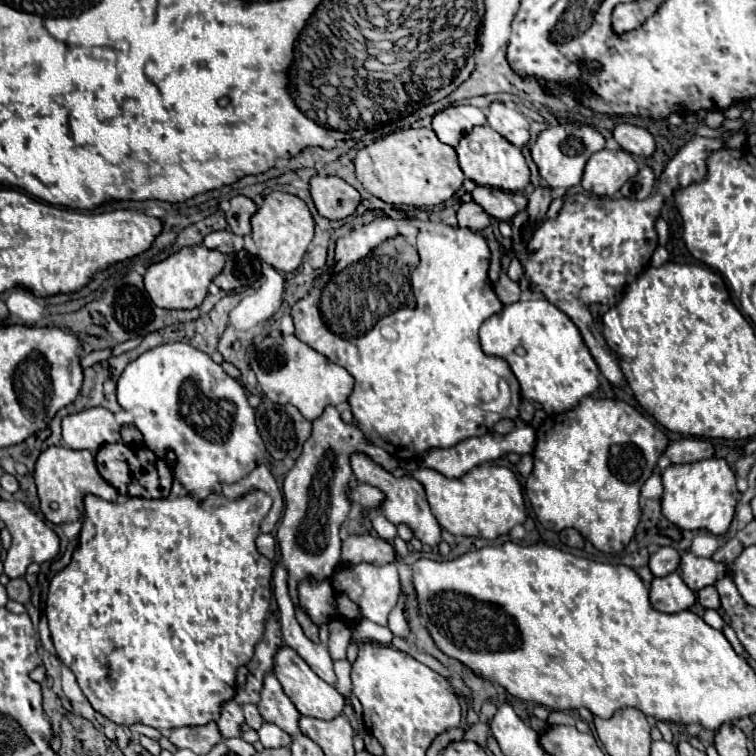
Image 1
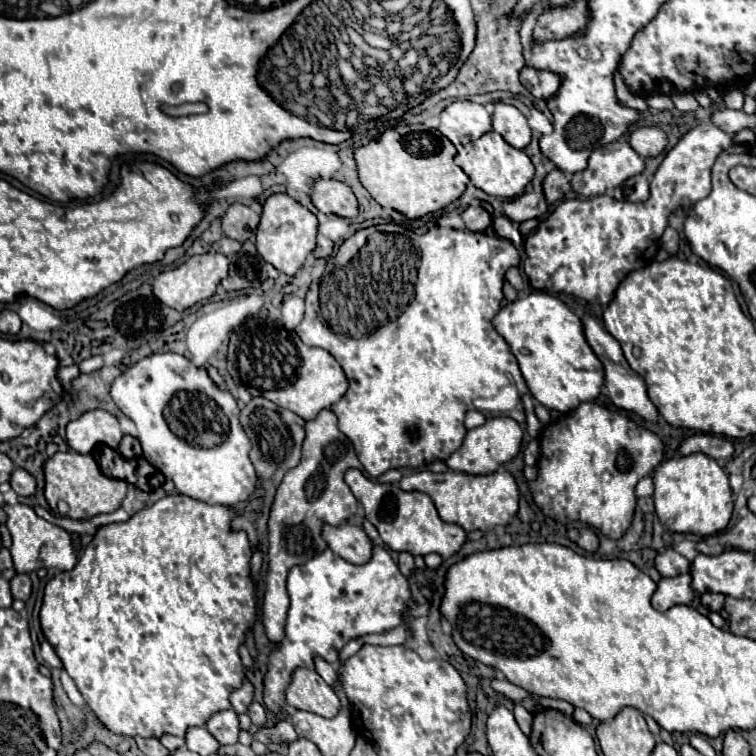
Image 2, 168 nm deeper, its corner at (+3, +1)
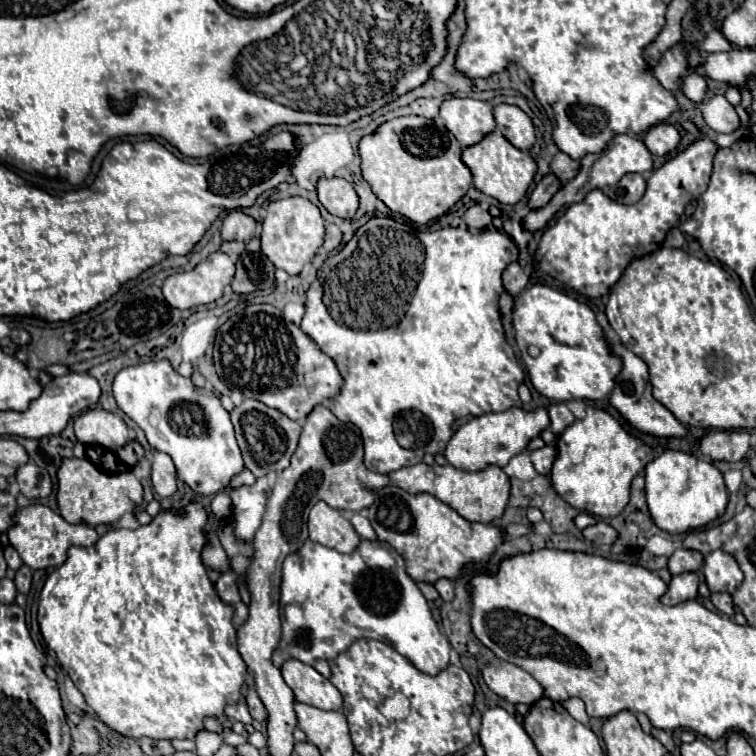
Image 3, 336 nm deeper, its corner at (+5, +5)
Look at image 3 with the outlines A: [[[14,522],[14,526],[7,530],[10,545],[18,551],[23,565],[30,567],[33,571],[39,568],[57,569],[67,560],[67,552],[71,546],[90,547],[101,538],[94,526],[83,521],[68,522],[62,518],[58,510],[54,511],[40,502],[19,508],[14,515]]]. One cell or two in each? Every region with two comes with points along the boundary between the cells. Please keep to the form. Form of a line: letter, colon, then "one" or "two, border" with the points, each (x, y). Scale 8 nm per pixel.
A: one

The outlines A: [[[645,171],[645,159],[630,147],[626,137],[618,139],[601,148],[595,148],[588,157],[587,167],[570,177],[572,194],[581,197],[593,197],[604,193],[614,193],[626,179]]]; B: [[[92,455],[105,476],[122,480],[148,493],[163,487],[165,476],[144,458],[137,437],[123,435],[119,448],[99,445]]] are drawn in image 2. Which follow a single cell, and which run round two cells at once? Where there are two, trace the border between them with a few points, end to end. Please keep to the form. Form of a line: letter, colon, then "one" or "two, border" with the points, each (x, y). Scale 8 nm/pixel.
A: one
B: two, border (116, 449), (127, 458), (135, 458), (142, 455)

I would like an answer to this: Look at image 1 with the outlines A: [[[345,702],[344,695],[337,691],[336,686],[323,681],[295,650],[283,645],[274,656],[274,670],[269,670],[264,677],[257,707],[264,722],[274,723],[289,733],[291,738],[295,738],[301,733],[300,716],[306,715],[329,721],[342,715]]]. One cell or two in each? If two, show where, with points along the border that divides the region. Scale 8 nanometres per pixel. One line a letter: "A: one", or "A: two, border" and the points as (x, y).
A: two, border (274, 670), (276, 679), (282, 687), (284, 694), (300, 715)

